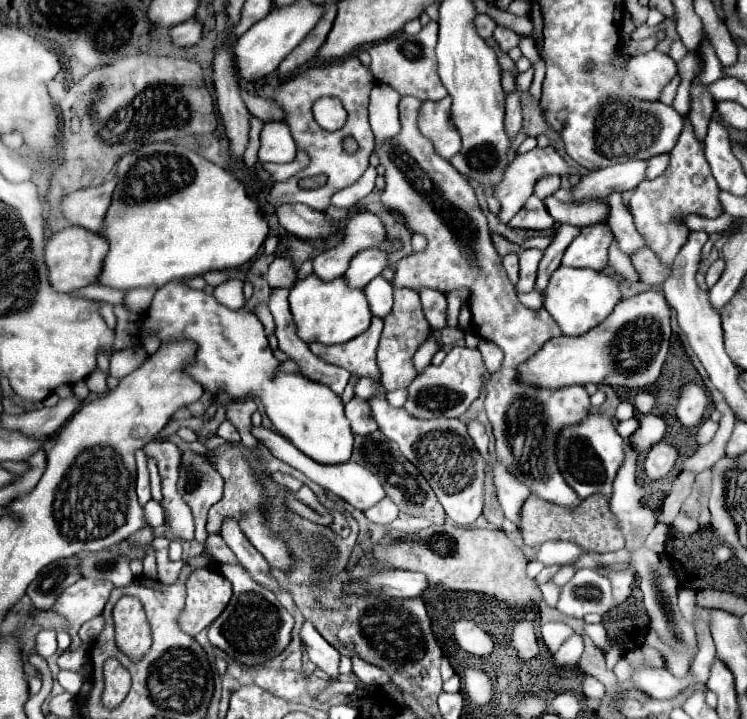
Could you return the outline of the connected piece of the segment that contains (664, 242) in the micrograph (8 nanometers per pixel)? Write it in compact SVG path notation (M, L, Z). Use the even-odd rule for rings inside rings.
M686 121L676 147L670 151L670 167L658 179L640 183L640 187L634 189L634 195L630 199L630 211L634 217L636 229L644 237L646 247L658 255L664 267L672 265L674 255L686 243L688 229L680 223L684 215L696 213L696 215L710 217L710 219L722 215L718 193L720 189L718 189L716 179L712 179L710 167L704 159L702 143L698 143L692 131L692 125Z

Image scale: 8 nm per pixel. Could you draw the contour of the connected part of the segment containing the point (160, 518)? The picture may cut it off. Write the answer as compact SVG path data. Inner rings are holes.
M151 499L144 506L144 514L147 524L151 528L156 528L164 524L165 515L160 503Z

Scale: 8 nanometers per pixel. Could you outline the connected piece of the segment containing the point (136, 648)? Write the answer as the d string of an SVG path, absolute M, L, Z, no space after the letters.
M122 597L114 607L116 645L132 661L140 661L152 645L150 623L138 599Z

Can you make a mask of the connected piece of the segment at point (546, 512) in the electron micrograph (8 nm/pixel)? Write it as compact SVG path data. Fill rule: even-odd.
M530 495L522 511L522 537L524 543L530 547L542 545L546 541L570 541L582 547L584 551L594 551L594 553L624 549L622 531L618 529L616 519L610 511L610 503L604 497L588 497L580 503L580 507L576 507L576 511L566 511L566 507L556 507L554 503ZM550 535L560 535L560 537L550 537Z

